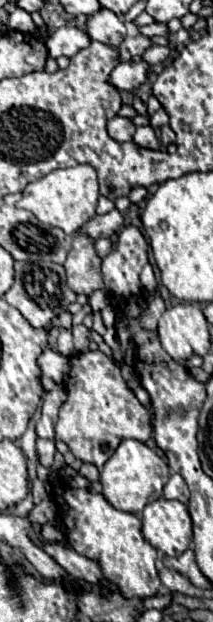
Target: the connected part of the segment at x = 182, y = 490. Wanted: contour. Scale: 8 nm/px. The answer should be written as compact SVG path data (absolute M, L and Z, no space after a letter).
M172 474L164 486L164 496L168 500L180 500L182 504L188 504L190 500L190 490L180 474Z

